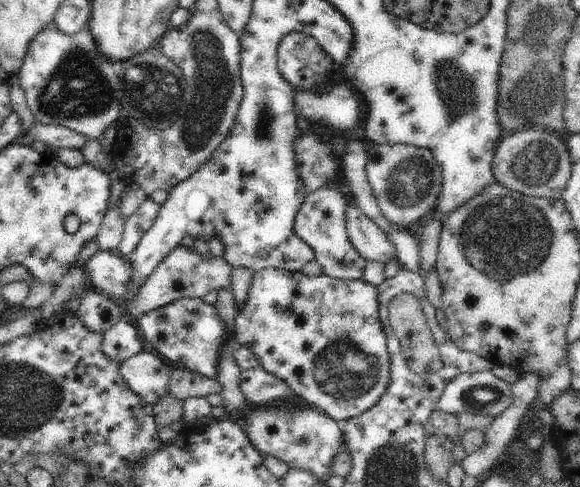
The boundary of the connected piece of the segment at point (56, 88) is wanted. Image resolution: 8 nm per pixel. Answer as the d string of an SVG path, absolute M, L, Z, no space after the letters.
M51 25L30 42L18 80L35 122L68 127L99 139L117 120L121 109L120 66L120 60L112 62L100 54L90 31L82 29L74 36L66 36Z

